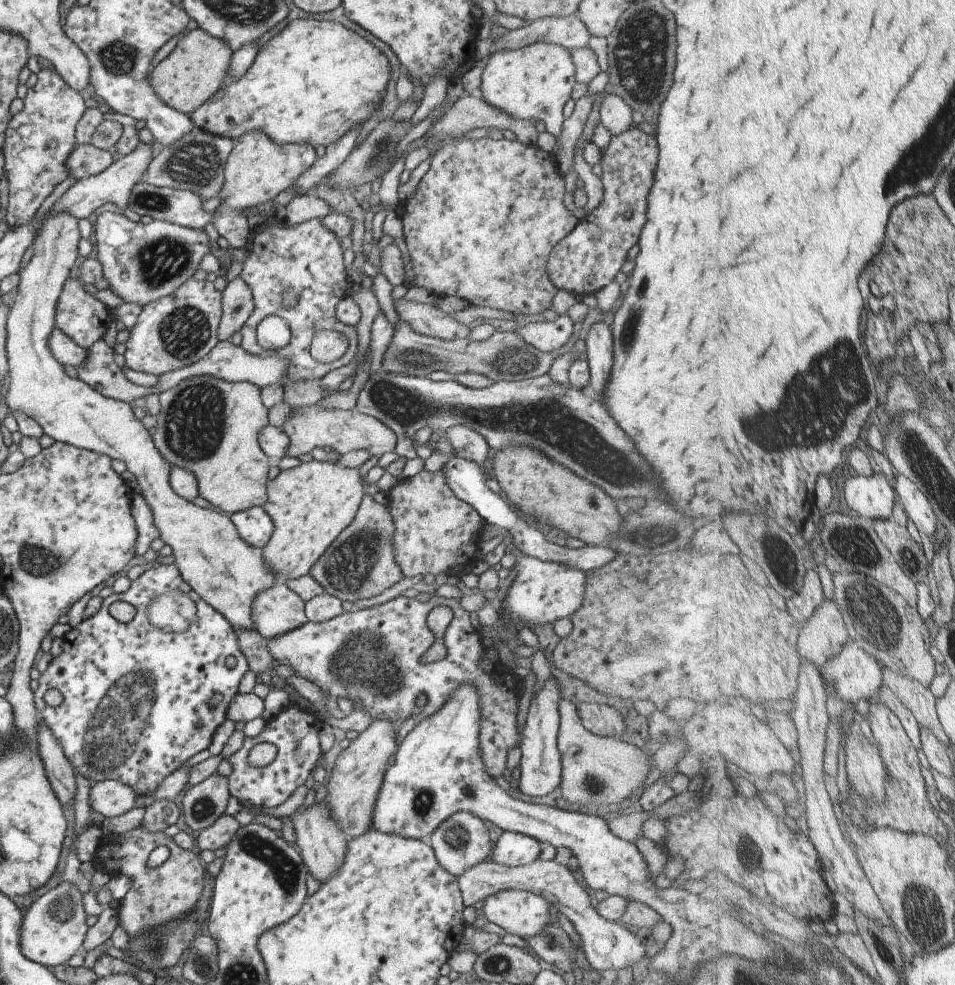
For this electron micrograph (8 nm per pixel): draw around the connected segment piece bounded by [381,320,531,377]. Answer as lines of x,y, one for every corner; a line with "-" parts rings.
400,320
399,326
393,328
393,340
383,354
382,366
383,371
389,373
400,373
401,375
422,377
431,371
449,371
456,373
473,373
489,374
491,364
494,364
495,358
503,350
531,350
527,348
513,348
505,346
503,340
497,334
491,334
487,340
481,342
472,342
467,337
465,339
454,339
445,341
413,333
413,330

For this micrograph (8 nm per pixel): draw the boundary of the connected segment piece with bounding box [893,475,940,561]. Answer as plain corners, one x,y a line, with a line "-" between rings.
899,475
893,482
893,488
896,491
897,500
899,500
908,517
914,523
914,526
920,533
922,546
925,549
927,558
931,561
935,554
935,540
937,540
937,530
939,530
939,518
935,514
929,498
912,482
907,476

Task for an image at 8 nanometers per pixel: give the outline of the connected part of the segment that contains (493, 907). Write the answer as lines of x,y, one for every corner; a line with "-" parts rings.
516,889
489,896
483,902
483,912
489,923
520,939
537,937
551,922
557,922
549,914
549,902
545,898

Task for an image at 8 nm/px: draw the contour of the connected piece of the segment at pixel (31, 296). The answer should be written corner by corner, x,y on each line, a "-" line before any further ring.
66,213
50,215
40,227
33,240
33,256
29,262
19,270
17,294
11,310
6,317
6,369
9,376
7,392
5,392
5,406
9,414
19,412
33,419
44,434
54,441
86,449
99,455
107,456
110,460
123,461
126,470
135,476
134,481
141,489
145,502
149,505
153,522
159,530
159,538
169,546
175,557
174,566
178,569
181,579
201,598
208,606
219,612
233,629
253,631
252,603
265,590
273,587
280,579
268,567
262,556
263,547
255,547
245,543
236,527
224,513
214,508
198,508
191,501
185,501
176,496
168,486
169,464
161,459
155,449
150,435
141,422
133,416
132,408
123,403
98,394
92,387
84,384
80,379
69,378
63,366
57,363
50,354
48,337
54,330
54,307
63,284
68,278
75,260
77,260
76,245
79,242
77,219

